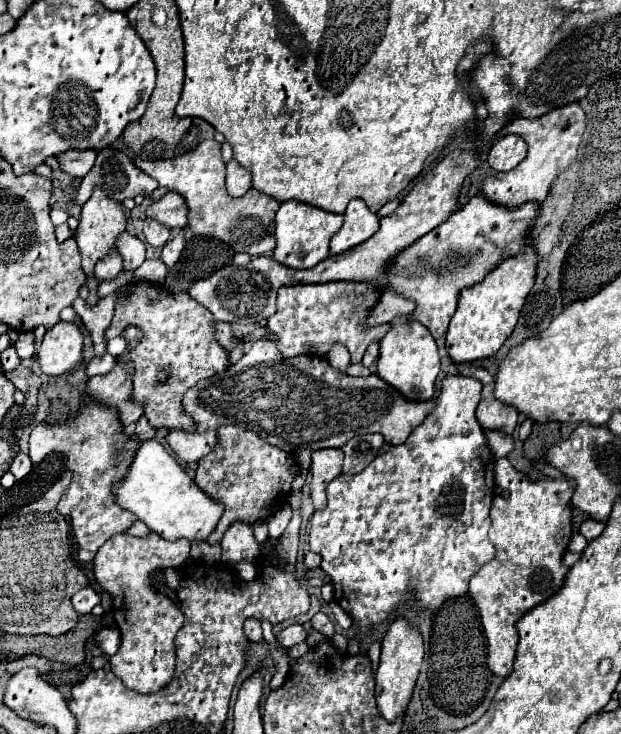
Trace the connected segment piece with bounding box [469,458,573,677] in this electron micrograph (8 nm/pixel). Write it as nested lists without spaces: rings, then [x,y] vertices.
[[[507,458],[495,461],[495,483],[509,495],[491,507],[491,531],[489,541],[495,545],[495,559],[489,565],[483,565],[469,583],[469,597],[479,609],[481,625],[487,635],[489,669],[499,675],[507,677],[513,671],[513,657],[517,649],[517,629],[515,623],[535,605],[543,603],[545,599],[553,597],[567,573],[567,567],[561,565],[561,557],[567,551],[567,543],[571,539],[571,495],[573,489],[567,479],[529,479],[527,475],[515,471]]]

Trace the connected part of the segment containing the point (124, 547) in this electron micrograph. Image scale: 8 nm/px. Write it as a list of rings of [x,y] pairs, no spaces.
[[[157,533],[147,537],[113,535],[101,545],[93,559],[97,583],[113,597],[113,619],[121,631],[121,647],[111,657],[111,671],[127,689],[157,693],[175,677],[175,635],[183,625],[183,611],[153,585],[153,575],[167,567],[181,567],[189,559],[187,539],[163,539]]]

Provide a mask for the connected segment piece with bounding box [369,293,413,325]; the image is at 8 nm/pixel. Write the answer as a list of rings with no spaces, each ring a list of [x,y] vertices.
[[[385,293],[385,297],[381,299],[381,303],[371,313],[369,325],[389,323],[395,317],[401,317],[403,315],[403,309],[413,309],[413,305],[405,297],[399,297],[399,295],[393,295],[393,293]]]

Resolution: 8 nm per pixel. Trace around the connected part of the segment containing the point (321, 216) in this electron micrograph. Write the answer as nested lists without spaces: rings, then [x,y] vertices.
[[[283,201],[275,215],[277,247],[273,251],[273,259],[291,269],[311,269],[329,255],[329,239],[333,233],[339,231],[341,225],[343,225],[343,215],[329,213],[299,201]]]

